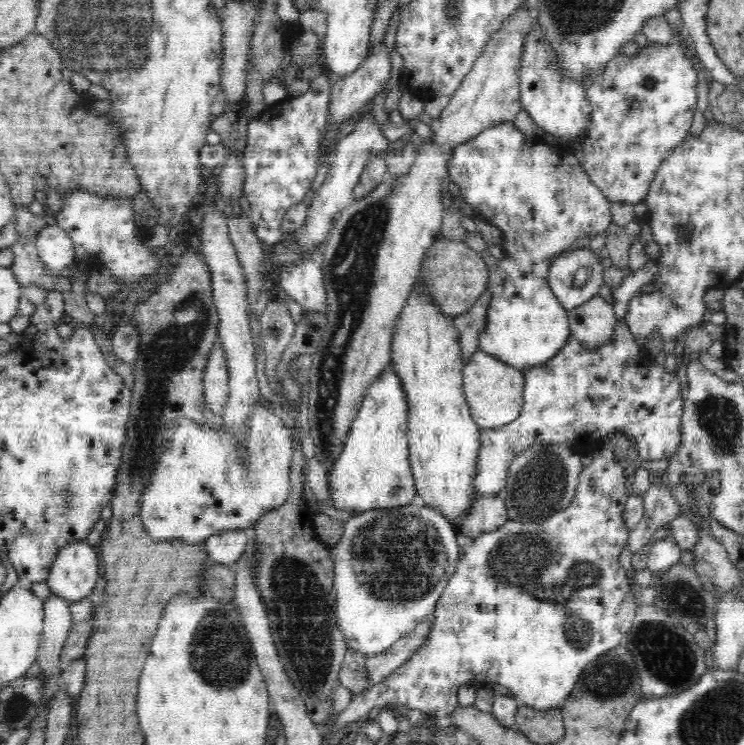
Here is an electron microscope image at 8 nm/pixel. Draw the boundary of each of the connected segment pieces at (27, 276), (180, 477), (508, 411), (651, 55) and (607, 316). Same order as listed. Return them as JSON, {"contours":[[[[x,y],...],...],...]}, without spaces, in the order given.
{"contours":[[[[18,206],[15,221],[20,233],[16,245],[12,248],[14,262],[10,269],[20,286],[23,289],[36,286],[48,291],[68,291],[71,288],[68,276],[52,275],[37,252],[37,234],[48,226],[46,218],[43,215],[32,215],[28,206]]],[[[262,396],[262,398],[259,399],[258,402],[256,402],[256,406],[254,406],[254,414],[250,414],[250,422],[248,422],[248,435],[246,436],[246,448],[243,448],[243,446],[237,446],[237,440],[235,440],[235,438],[233,438],[233,434],[231,434],[231,432],[229,432],[229,430],[225,428],[225,424],[224,424],[224,431],[214,431],[214,429],[209,428],[207,424],[197,424],[197,422],[190,422],[189,418],[184,418],[183,416],[182,418],[176,418],[176,420],[168,422],[166,424],[166,438],[164,438],[164,446],[162,446],[162,454],[160,454],[158,458],[158,464],[154,466],[154,472],[152,472],[152,478],[150,478],[150,484],[146,486],[147,490],[146,493],[143,495],[142,504],[140,504],[141,509],[139,510],[142,523],[144,523],[144,527],[146,527],[146,531],[150,533],[150,536],[154,540],[158,540],[158,541],[167,540],[167,541],[175,541],[175,542],[182,542],[182,543],[201,543],[202,541],[205,541],[209,536],[215,535],[217,532],[226,532],[227,530],[250,531],[250,527],[254,526],[257,520],[264,513],[268,512],[269,510],[278,508],[284,501],[286,501],[286,498],[288,498],[291,490],[290,471],[291,471],[291,464],[293,461],[293,440],[292,438],[290,438],[290,429],[288,429],[286,425],[284,425],[282,419],[278,415],[276,415],[274,411],[273,414],[269,413],[267,410],[268,408],[266,407],[269,407],[272,411],[272,407],[270,407],[270,404],[266,403],[266,399],[264,399],[264,397]]],[[[478,350],[463,368],[463,389],[471,417],[481,430],[500,428],[518,418],[524,396],[523,369],[511,367]]],[[[649,42],[648,46],[640,48],[634,56],[620,54],[612,58],[606,64],[600,80],[586,89],[591,120],[581,141],[584,149],[582,167],[610,202],[636,205],[645,200],[658,166],[689,134],[697,107],[696,86],[698,73],[679,42],[667,45]]],[[[600,296],[590,298],[582,306],[569,310],[568,320],[571,336],[590,350],[605,346],[614,336],[617,324],[612,304]]]]}

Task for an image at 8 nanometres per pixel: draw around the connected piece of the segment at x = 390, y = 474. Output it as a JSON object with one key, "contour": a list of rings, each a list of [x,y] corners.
{"contour":[[[388,365],[366,389],[356,418],[346,434],[344,448],[328,472],[330,505],[337,510],[393,509],[418,501],[409,463],[408,403],[400,377]]]}

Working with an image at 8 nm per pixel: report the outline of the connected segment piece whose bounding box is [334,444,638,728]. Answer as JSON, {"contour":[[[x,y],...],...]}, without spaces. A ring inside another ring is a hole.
{"contour":[[[606,444],[602,450],[598,450],[594,454],[590,465],[582,469],[574,500],[572,500],[568,508],[552,514],[552,516],[549,516],[540,524],[520,522],[509,518],[500,528],[484,533],[473,540],[472,546],[464,549],[463,556],[459,559],[454,574],[450,576],[442,596],[437,600],[435,611],[433,612],[434,622],[426,640],[400,668],[397,668],[390,676],[384,678],[380,684],[376,684],[376,686],[366,689],[360,694],[354,694],[350,704],[338,715],[334,727],[343,728],[348,726],[352,722],[357,722],[360,717],[365,718],[372,709],[384,707],[391,703],[397,703],[398,705],[408,706],[408,709],[432,714],[432,717],[450,724],[452,722],[451,714],[458,708],[457,695],[459,686],[468,684],[478,688],[491,686],[497,690],[510,692],[520,705],[536,710],[546,711],[559,708],[561,704],[564,704],[564,700],[569,698],[568,694],[574,690],[574,686],[578,682],[578,676],[584,672],[584,666],[588,662],[596,660],[598,656],[608,652],[608,650],[624,644],[638,607],[638,604],[634,603],[634,597],[630,591],[627,570],[620,565],[622,550],[624,550],[624,546],[627,545],[629,539],[628,527],[624,525],[624,519],[622,518],[626,500],[629,498],[625,483],[626,478],[626,470],[622,468],[622,465],[616,463],[614,455],[612,456],[612,444]]]}

